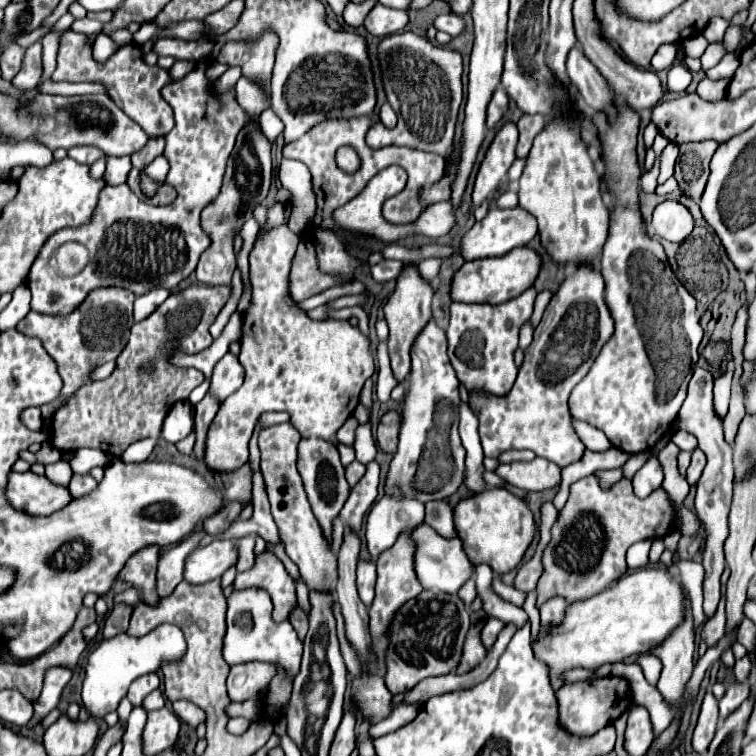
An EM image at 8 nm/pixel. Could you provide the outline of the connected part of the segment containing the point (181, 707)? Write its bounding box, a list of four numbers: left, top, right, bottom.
[173,700,207,728]

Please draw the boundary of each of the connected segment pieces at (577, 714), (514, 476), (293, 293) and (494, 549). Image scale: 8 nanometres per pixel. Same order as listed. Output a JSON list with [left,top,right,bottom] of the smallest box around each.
[[555,676,633,736],[495,457,561,492],[289,240,341,302],[453,488,535,576]]

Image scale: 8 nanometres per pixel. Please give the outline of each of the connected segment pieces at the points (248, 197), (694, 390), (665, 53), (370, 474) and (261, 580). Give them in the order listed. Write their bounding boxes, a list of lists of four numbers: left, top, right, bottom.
[[197,124,271,286],[679,368,733,618],[651,44,677,72],[341,462,379,534],[233,550,297,622]]

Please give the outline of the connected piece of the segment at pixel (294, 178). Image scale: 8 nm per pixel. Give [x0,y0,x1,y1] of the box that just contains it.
[279,158,317,238]

